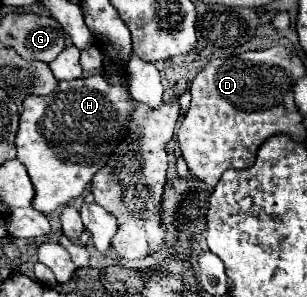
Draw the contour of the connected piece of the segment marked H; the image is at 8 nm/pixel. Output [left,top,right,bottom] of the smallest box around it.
[16,74,132,214]

